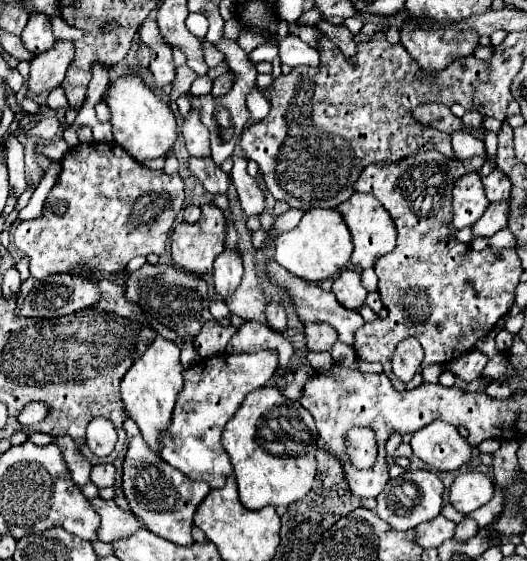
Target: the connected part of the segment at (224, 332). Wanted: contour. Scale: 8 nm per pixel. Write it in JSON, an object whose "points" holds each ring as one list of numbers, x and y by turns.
{"points":[[217,321,205,323,201,333,195,339,195,349,199,357,211,357,211,355,223,355,229,339,233,337,237,329,235,327,223,327]]}

